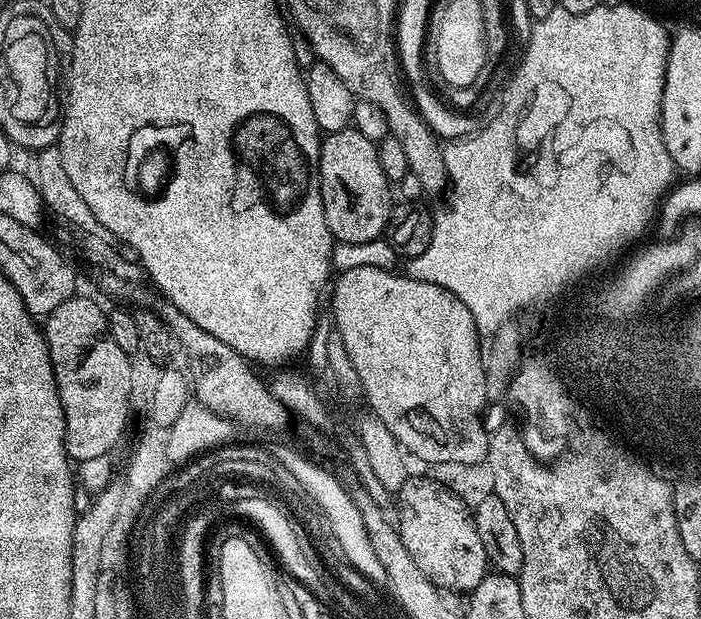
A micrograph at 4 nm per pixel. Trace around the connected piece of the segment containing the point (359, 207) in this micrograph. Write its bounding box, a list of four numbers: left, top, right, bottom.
[320,126,394,242]

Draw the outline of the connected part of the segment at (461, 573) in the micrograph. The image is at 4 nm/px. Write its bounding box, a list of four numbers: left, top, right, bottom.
[398,480,490,594]

